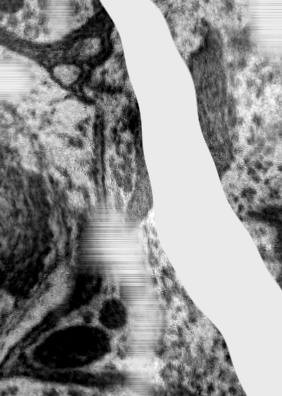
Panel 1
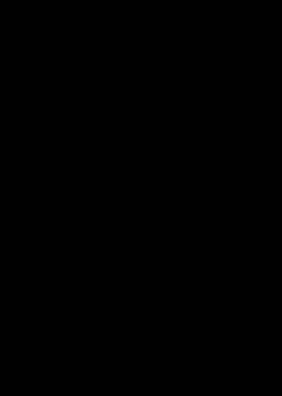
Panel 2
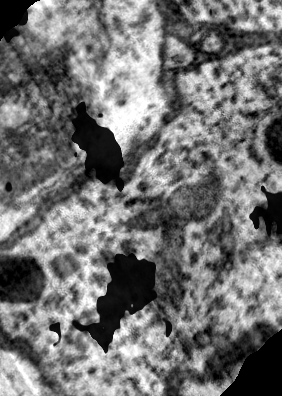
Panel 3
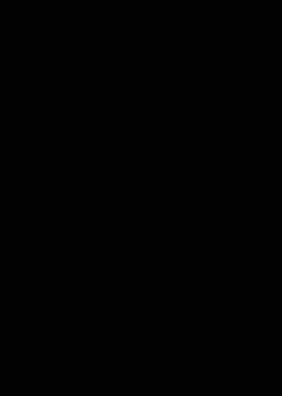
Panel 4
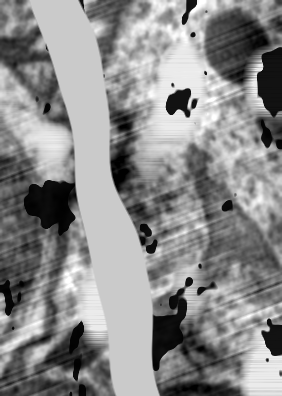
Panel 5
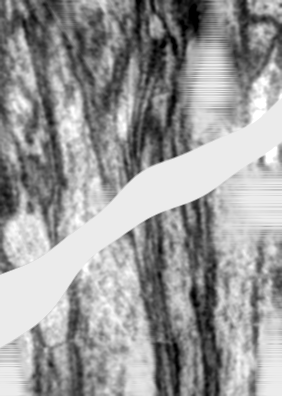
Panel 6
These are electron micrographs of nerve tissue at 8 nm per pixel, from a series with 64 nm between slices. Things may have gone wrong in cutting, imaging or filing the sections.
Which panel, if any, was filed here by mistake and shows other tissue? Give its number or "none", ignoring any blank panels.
6

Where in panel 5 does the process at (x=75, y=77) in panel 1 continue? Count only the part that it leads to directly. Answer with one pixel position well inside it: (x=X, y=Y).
(x=39, y=73)

